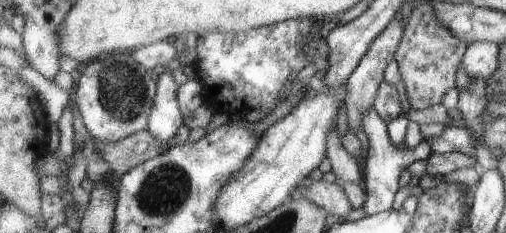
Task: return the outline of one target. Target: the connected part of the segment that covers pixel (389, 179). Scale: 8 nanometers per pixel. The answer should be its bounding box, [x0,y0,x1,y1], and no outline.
[362,109,433,215]

